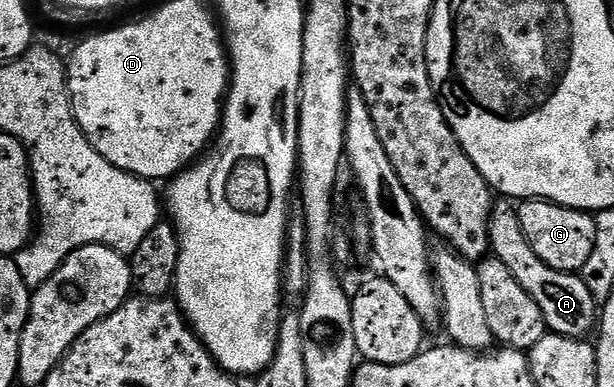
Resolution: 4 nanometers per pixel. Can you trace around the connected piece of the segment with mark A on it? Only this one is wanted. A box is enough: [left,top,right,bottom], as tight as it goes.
[490,203,598,340]

